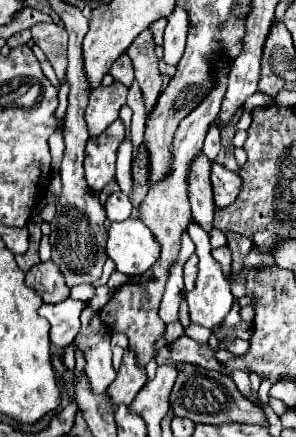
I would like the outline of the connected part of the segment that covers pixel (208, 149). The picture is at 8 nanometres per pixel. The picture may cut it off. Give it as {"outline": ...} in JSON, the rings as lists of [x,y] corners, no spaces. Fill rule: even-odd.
{"outline":[[[212,123],[210,125],[210,131],[206,135],[206,141],[204,141],[204,149],[202,151],[208,155],[210,161],[214,161],[216,155],[220,153],[220,149],[222,149],[222,145],[220,145],[220,131],[218,131],[218,125]]]}

